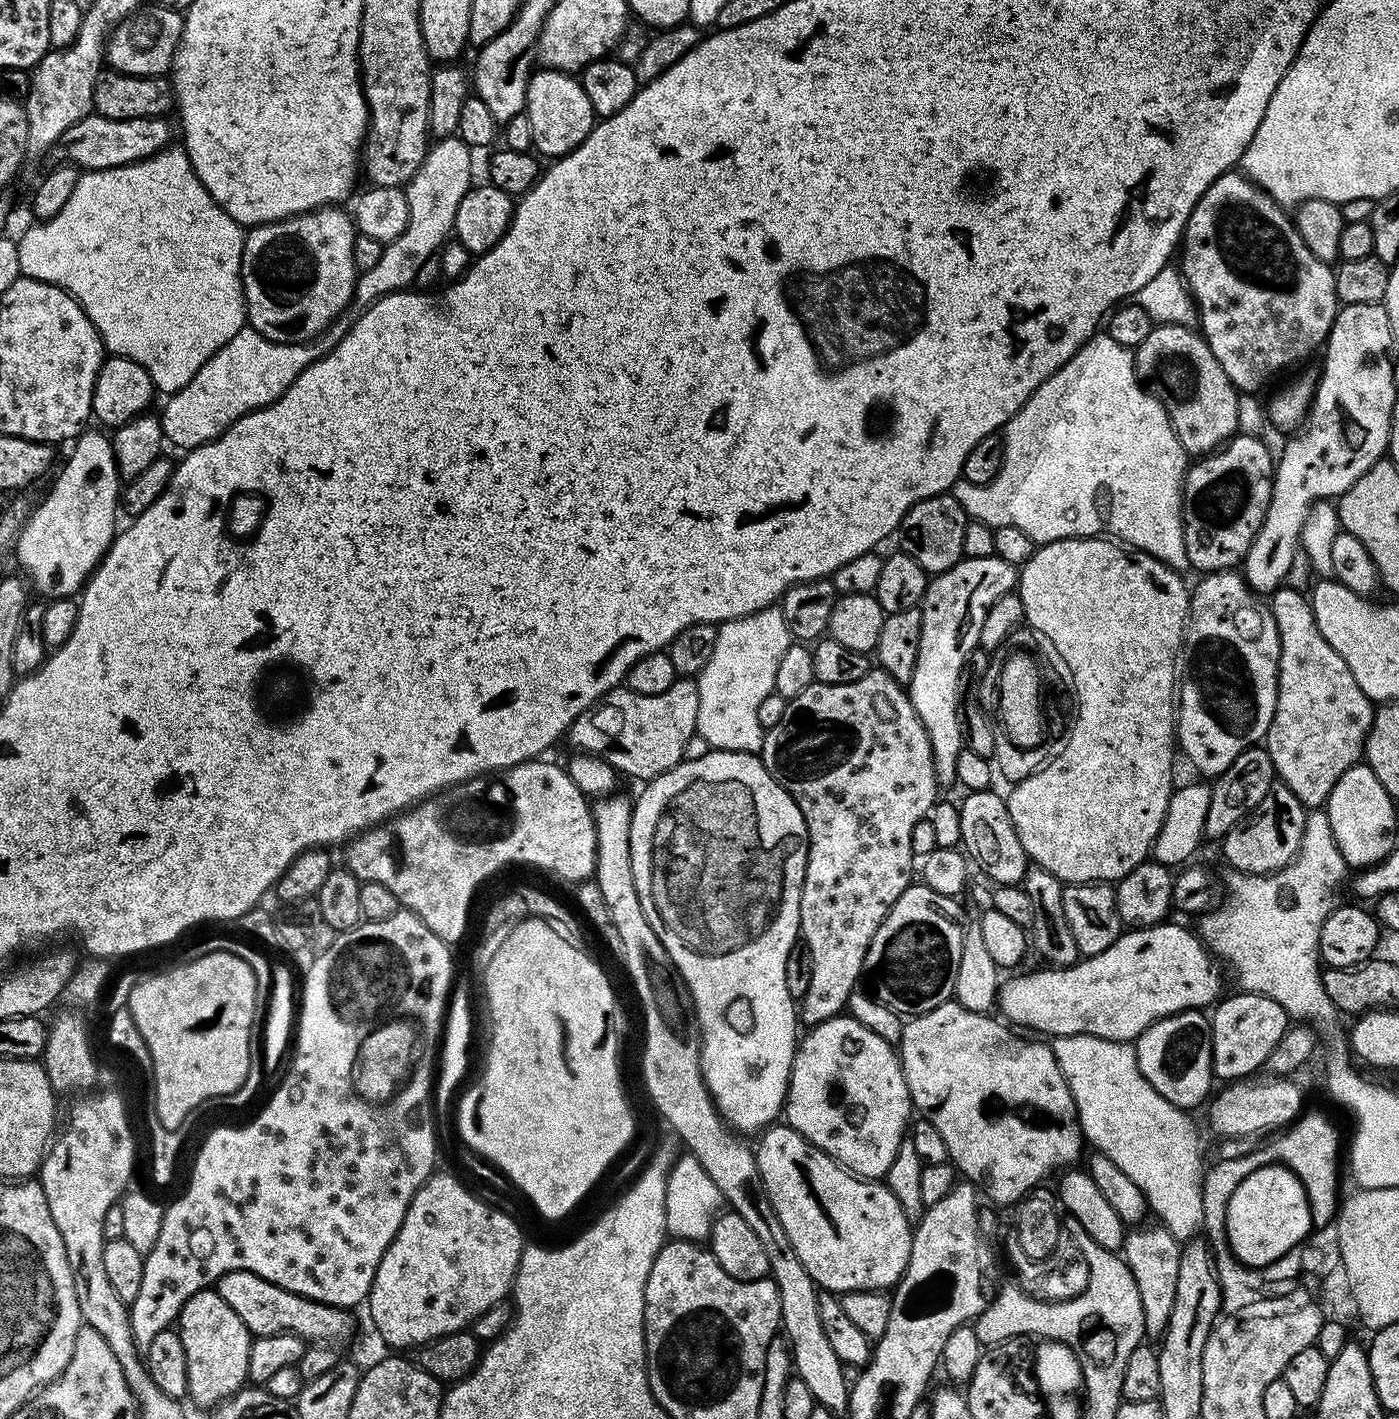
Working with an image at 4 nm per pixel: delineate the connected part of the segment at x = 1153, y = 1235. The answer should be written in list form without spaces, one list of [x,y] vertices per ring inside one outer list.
[[[1136,1226],[1124,1237],[1122,1255],[1128,1263],[1134,1282],[1138,1282],[1138,1298],[1142,1298],[1142,1318],[1145,1337],[1163,1337],[1170,1322],[1170,1310],[1174,1310],[1174,1294],[1178,1290],[1178,1266],[1180,1265],[1181,1241],[1171,1236],[1164,1226]]]

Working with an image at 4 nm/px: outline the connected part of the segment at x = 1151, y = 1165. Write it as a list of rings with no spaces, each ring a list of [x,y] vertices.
[[[1057,1036],[1050,1044],[1054,1058],[1066,1078],[1076,1103],[1080,1130],[1099,1155],[1110,1158],[1144,1192],[1149,1209],[1161,1225],[1192,1228],[1205,1219],[1203,1212],[1203,1180],[1206,1161],[1200,1157],[1200,1140],[1187,1111],[1175,1108],[1162,1098],[1142,1074],[1135,1047],[1123,1040],[1107,1040],[1097,1036]]]

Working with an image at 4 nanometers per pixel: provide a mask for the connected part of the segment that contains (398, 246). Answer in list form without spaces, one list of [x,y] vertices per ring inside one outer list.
[[[445,136],[431,145],[418,170],[408,179],[404,188],[406,206],[410,206],[410,222],[406,230],[384,245],[382,258],[371,270],[359,273],[352,300],[338,314],[338,318],[326,330],[300,344],[279,344],[245,326],[230,338],[210,359],[201,366],[190,382],[182,389],[169,395],[164,401],[164,412],[159,413],[160,425],[165,441],[176,448],[191,450],[210,444],[228,429],[238,418],[259,408],[270,406],[318,358],[330,354],[346,334],[366,314],[374,302],[391,292],[411,289],[418,278],[418,270],[426,266],[431,256],[437,255],[446,241],[453,235],[454,214],[458,214],[458,202],[474,186],[472,180],[473,149],[459,136]]]

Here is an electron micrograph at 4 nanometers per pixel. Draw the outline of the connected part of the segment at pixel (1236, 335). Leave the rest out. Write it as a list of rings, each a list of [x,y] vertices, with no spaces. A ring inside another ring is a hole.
[[[1233,170],[1221,174],[1208,187],[1206,194],[1202,194],[1202,198],[1198,198],[1198,202],[1184,227],[1178,267],[1183,275],[1184,283],[1188,285],[1188,292],[1192,295],[1192,303],[1196,305],[1199,331],[1202,333],[1205,342],[1210,346],[1210,354],[1214,354],[1214,358],[1218,358],[1218,366],[1222,366],[1222,370],[1226,370],[1226,378],[1230,378],[1230,382],[1236,387],[1237,393],[1240,394],[1260,394],[1260,391],[1279,372],[1284,372],[1287,368],[1292,368],[1295,364],[1310,359],[1316,351],[1317,355],[1325,347],[1332,329],[1332,323],[1336,320],[1338,311],[1338,301],[1334,290],[1336,273],[1329,265],[1323,264],[1318,258],[1314,258],[1314,254],[1310,254],[1306,242],[1302,242],[1302,238],[1298,234],[1293,217],[1289,213],[1287,216],[1284,212],[1287,211],[1275,200],[1271,200],[1254,181],[1244,175],[1243,171]]]

